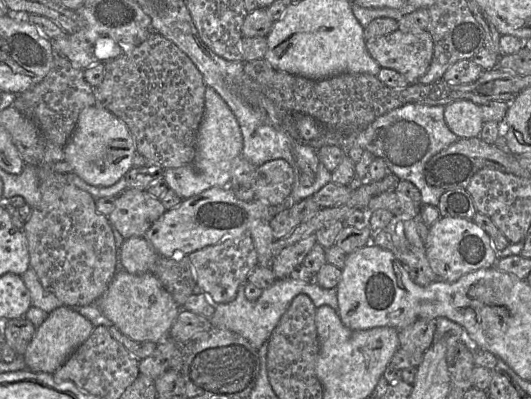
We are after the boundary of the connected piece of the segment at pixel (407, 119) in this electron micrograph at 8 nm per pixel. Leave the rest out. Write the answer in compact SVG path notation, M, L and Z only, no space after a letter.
M409 103L396 108L374 120L354 141L364 151L384 160L388 172L399 180L414 184L421 194L422 205L437 207L440 196L447 190L430 186L424 177L424 168L429 159L460 139L446 125L442 105L429 106Z

